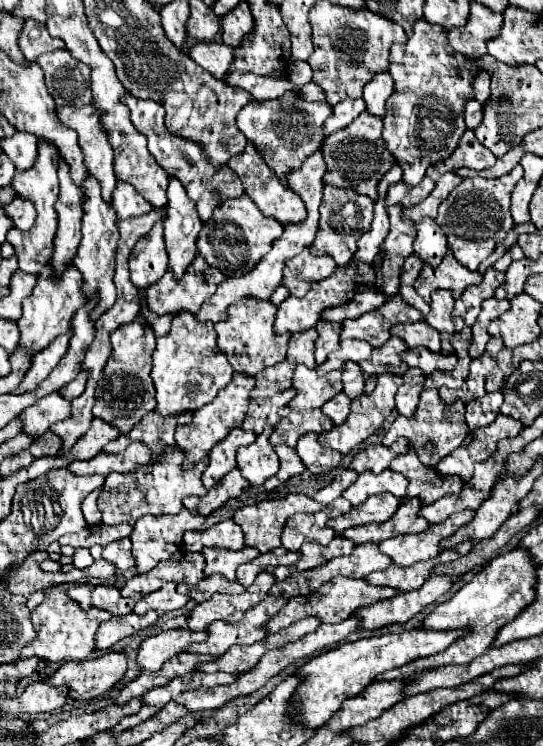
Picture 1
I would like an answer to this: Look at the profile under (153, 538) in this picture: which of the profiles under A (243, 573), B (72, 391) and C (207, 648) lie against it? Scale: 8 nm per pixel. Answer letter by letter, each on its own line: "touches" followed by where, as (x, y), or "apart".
A: apart
B: apart
C: apart

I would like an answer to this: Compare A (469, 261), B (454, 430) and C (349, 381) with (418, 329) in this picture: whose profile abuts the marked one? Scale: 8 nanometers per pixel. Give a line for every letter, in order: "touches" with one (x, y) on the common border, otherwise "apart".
A: apart
B: apart
C: apart

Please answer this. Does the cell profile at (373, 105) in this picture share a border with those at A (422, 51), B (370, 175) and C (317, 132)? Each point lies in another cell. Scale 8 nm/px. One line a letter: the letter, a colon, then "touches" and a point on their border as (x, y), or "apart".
A: touches (391, 94)
B: touches (374, 114)
C: apart

